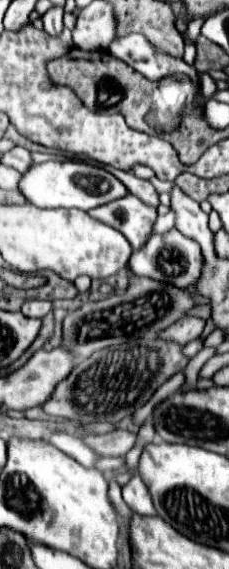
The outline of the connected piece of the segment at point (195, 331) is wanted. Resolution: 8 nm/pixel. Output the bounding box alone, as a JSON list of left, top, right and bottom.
[159,317,205,345]

